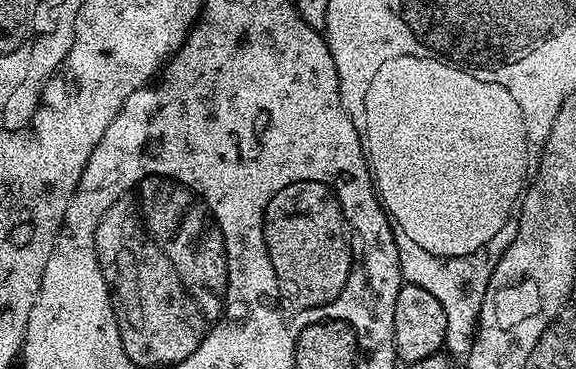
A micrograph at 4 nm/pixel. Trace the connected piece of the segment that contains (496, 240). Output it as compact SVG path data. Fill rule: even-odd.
M520 190L518 196L514 197L514 204L511 205L510 212L507 213L498 231L469 252L432 252L429 248L418 244L418 241L402 228L400 220L396 218L391 220L394 241L397 244L397 252L400 254L402 279L405 283L423 287L428 294L433 294L440 300L440 306L443 307L444 314L448 318L447 341L466 339L469 341L477 333L478 315L480 306L483 305L484 294L487 292L488 282L491 280L497 262L503 257L504 250L511 245L512 238L515 237L525 197L526 190Z

